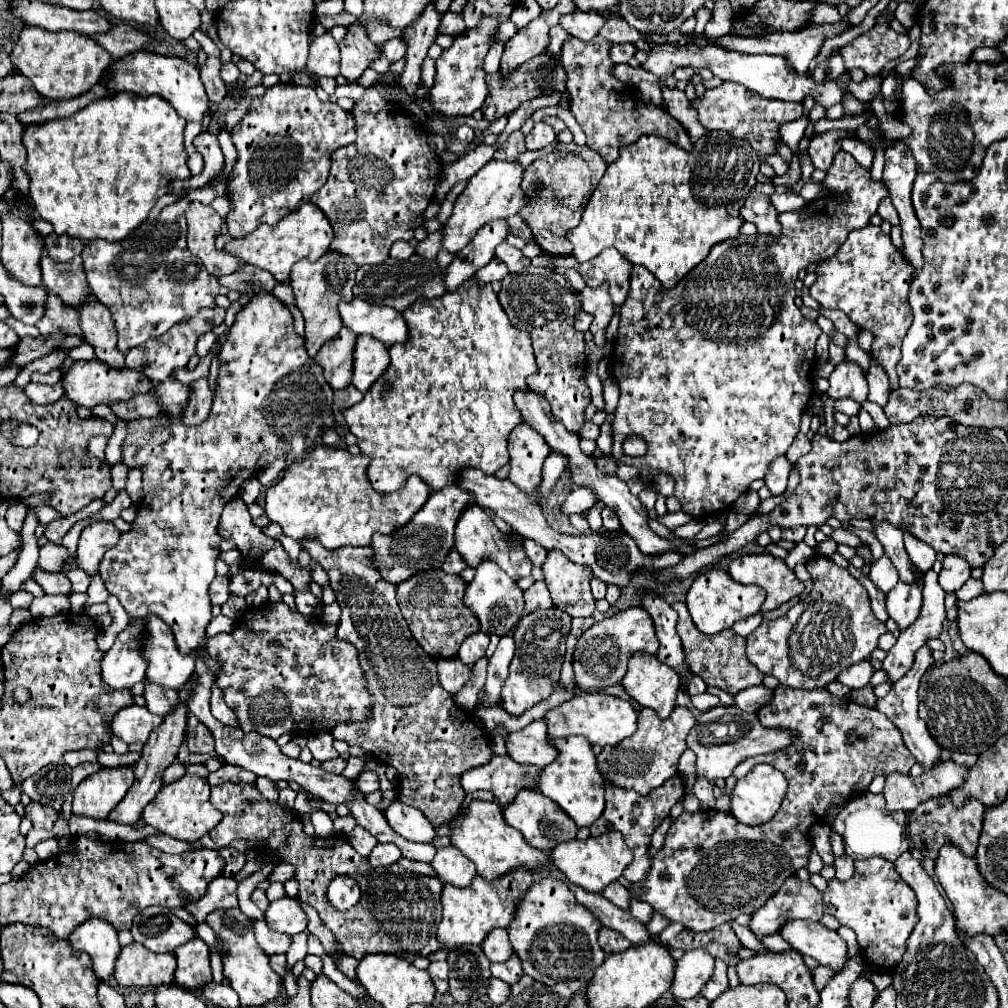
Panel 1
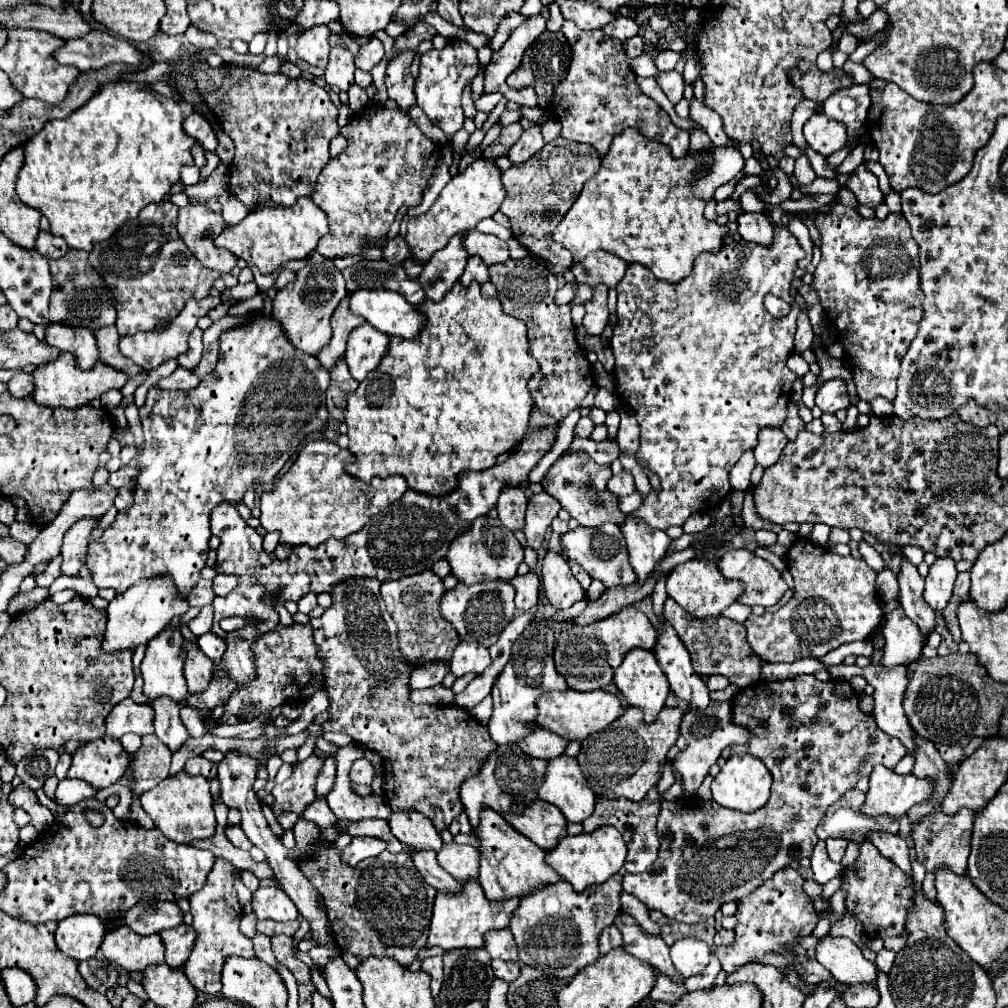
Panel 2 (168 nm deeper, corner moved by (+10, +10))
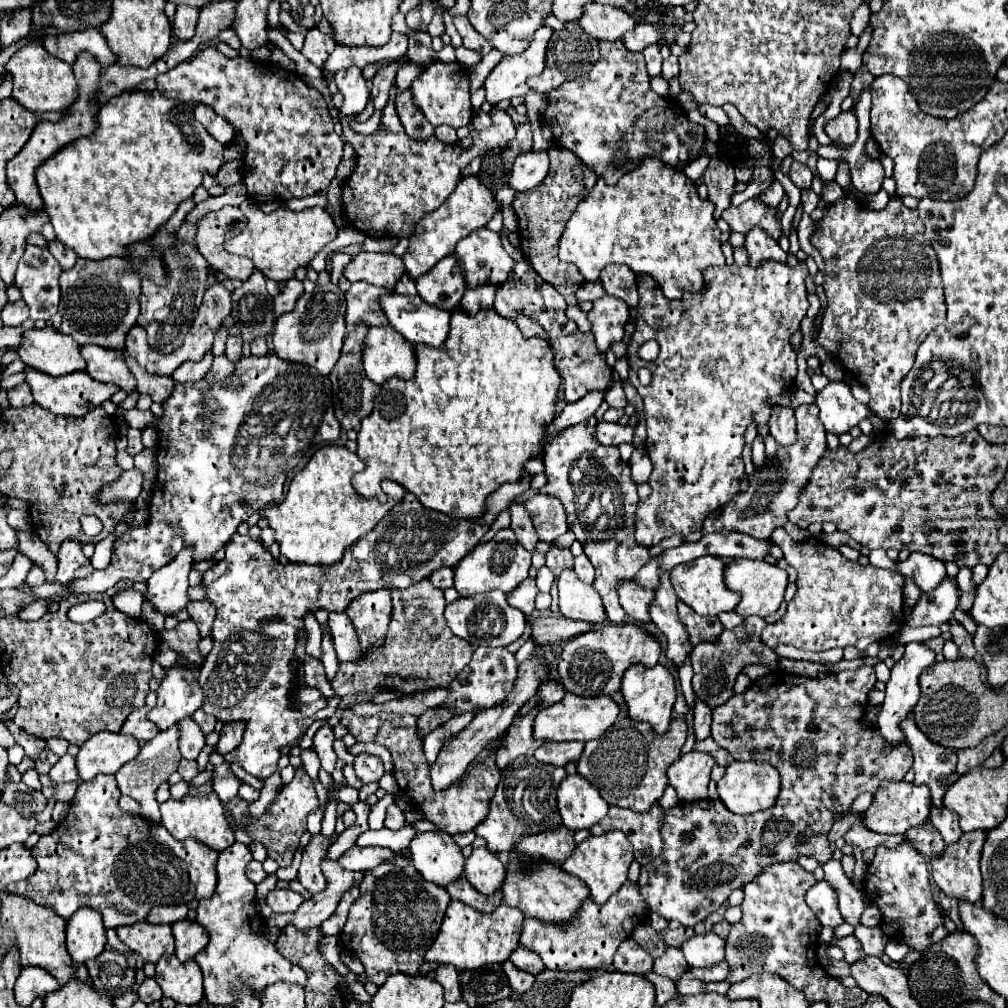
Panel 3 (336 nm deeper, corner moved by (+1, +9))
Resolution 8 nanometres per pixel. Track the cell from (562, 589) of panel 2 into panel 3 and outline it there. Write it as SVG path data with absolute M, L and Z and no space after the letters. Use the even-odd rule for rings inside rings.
M572 570L562 572L558 580L558 592L560 592L562 616L590 624L606 622L602 598L590 584L584 584Z

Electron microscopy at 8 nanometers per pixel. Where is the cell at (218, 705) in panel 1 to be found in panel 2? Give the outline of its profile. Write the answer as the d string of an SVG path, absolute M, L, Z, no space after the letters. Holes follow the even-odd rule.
M185 641L185 649L185 679L189 685L189 693L203 693L213 681L213 663L197 645Z

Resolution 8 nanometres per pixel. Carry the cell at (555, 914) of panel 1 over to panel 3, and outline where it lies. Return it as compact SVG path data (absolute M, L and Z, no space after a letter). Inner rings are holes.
M628 880L604 906L586 900L586 904L582 904L582 912L578 912L578 924L568 924L566 928L546 928L546 924L538 924L538 920L524 920L520 944L536 952L550 970L612 970L614 952L626 938L632 936L638 924L648 922L648 914L648 904L642 900L638 882Z

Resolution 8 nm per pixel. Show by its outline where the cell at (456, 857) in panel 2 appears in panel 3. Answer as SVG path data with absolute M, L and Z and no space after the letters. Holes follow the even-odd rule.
M476 848L466 860L466 880L480 894L490 896L502 888L506 880L506 868L496 856L490 856L486 848Z

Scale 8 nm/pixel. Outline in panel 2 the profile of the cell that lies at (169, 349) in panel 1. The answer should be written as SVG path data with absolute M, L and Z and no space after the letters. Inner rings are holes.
M203 297L203 299L189 299L189 303L185 303L185 307L181 309L181 313L177 315L177 319L173 319L165 329L161 331L149 331L149 333L137 333L137 335L131 335L131 337L121 337L119 341L119 349L125 357L129 357L135 365L139 365L141 369L155 369L159 367L161 363L169 361L169 359L175 359L179 357L181 353L187 351L187 337L189 333L193 331L193 327L197 325L197 321L201 317L207 315L209 309L217 307L221 301L219 297Z

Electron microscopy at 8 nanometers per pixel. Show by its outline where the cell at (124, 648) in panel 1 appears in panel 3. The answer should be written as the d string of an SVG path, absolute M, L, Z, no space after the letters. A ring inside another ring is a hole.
M184 548L178 556L162 566L154 576L150 576L148 584L148 600L162 612L164 616L172 616L186 608L188 604L188 572L194 564L194 550Z

